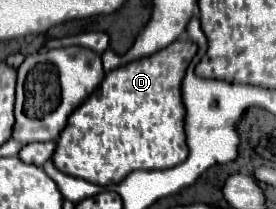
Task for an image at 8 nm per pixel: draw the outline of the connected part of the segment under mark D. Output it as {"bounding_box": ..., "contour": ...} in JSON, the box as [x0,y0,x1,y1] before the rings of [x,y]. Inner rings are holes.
{"bounding_box":[52,40,198,186],"contour":[[[176,40],[158,54],[140,58],[108,72],[98,90],[92,92],[82,108],[76,108],[68,118],[68,126],[62,130],[56,152],[52,156],[54,166],[68,176],[82,178],[98,186],[110,186],[118,184],[134,170],[160,170],[184,162],[188,158],[188,144],[184,134],[186,110],[182,102],[182,80],[196,50],[198,46],[194,42]]]}

